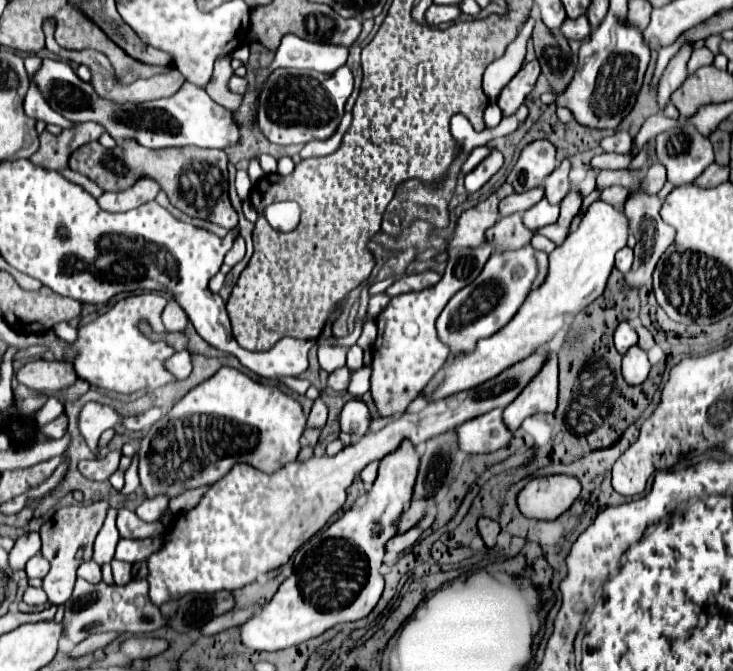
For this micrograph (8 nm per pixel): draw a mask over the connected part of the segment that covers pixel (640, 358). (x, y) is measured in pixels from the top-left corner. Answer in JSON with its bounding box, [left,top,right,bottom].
[622,346,650,386]

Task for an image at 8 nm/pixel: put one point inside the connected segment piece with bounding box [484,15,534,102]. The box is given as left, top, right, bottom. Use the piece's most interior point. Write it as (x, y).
(500, 72)

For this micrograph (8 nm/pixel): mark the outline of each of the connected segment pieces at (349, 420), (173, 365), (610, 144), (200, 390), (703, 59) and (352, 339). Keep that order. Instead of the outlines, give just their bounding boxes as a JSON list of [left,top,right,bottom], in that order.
[[340,398,370,436],[164,350,192,380],[600,131,632,154],[136,366,306,498],[688,46,714,74],[316,328,360,372]]

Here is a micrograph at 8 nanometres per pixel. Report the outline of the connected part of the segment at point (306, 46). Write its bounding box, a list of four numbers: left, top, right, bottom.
[258,34,348,84]

